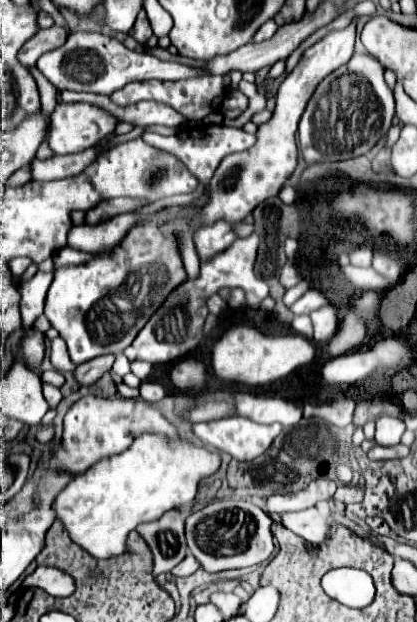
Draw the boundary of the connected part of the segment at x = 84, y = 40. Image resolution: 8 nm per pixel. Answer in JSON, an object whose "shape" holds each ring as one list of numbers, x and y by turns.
{"shape":[[73,33,73,35,69,35,65,45,61,45,55,51,49,51,47,55,41,55,41,59,37,61,37,69,59,91,65,91,65,89,91,91,91,93,103,93,103,95,111,95,113,91,125,87,131,81,145,81,145,79,179,81,179,79,203,77,203,73,193,67,187,67,181,63,171,63,171,61,161,61,149,53,131,51,117,39,101,35,101,33]]}

